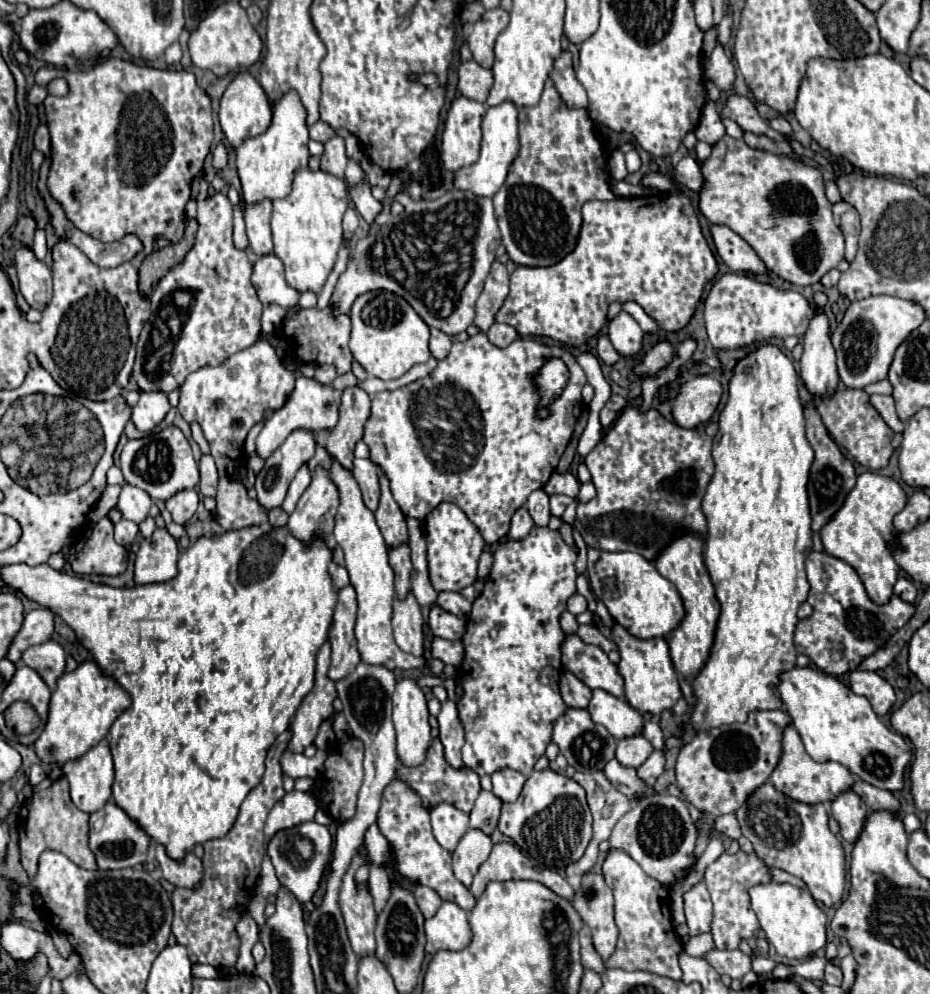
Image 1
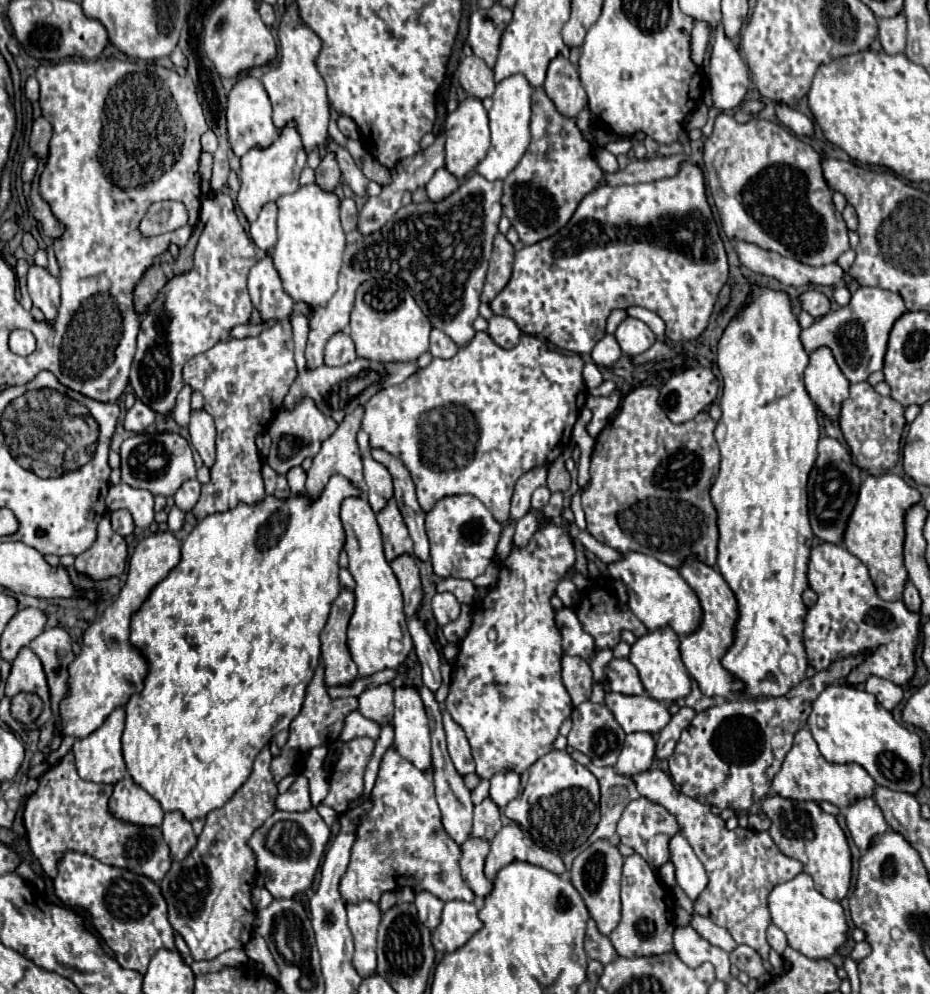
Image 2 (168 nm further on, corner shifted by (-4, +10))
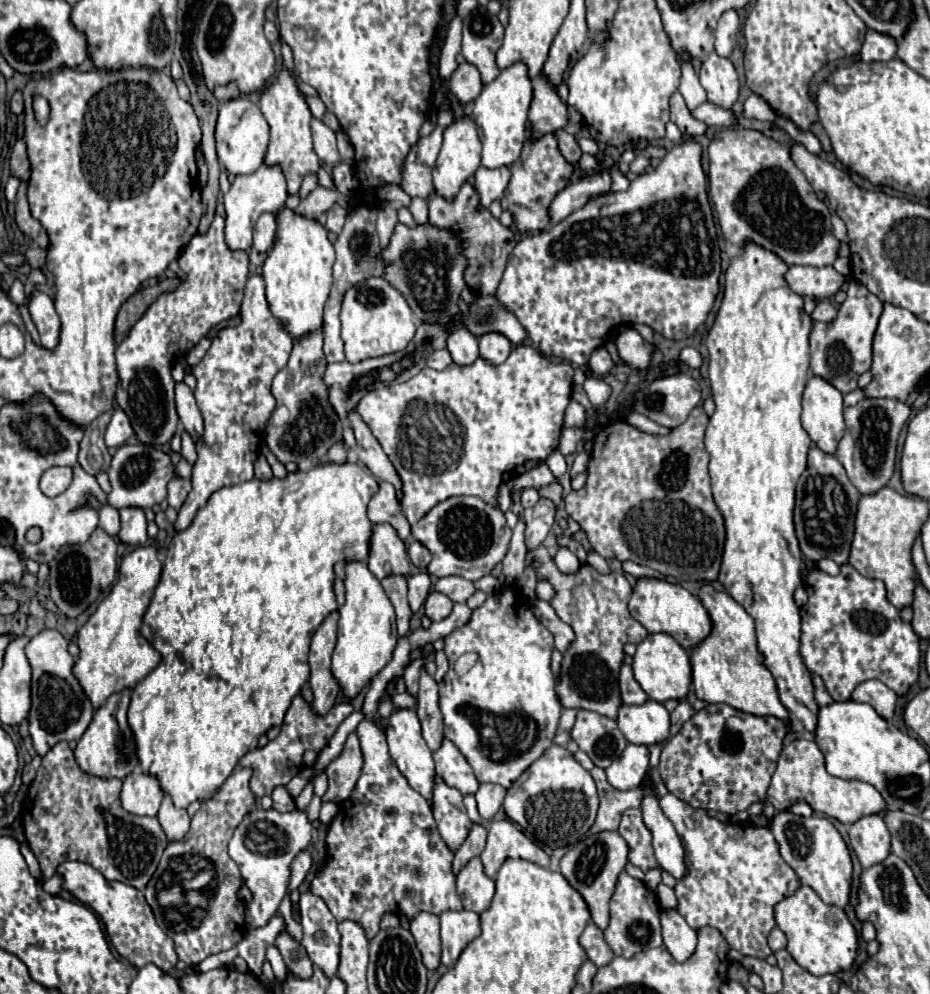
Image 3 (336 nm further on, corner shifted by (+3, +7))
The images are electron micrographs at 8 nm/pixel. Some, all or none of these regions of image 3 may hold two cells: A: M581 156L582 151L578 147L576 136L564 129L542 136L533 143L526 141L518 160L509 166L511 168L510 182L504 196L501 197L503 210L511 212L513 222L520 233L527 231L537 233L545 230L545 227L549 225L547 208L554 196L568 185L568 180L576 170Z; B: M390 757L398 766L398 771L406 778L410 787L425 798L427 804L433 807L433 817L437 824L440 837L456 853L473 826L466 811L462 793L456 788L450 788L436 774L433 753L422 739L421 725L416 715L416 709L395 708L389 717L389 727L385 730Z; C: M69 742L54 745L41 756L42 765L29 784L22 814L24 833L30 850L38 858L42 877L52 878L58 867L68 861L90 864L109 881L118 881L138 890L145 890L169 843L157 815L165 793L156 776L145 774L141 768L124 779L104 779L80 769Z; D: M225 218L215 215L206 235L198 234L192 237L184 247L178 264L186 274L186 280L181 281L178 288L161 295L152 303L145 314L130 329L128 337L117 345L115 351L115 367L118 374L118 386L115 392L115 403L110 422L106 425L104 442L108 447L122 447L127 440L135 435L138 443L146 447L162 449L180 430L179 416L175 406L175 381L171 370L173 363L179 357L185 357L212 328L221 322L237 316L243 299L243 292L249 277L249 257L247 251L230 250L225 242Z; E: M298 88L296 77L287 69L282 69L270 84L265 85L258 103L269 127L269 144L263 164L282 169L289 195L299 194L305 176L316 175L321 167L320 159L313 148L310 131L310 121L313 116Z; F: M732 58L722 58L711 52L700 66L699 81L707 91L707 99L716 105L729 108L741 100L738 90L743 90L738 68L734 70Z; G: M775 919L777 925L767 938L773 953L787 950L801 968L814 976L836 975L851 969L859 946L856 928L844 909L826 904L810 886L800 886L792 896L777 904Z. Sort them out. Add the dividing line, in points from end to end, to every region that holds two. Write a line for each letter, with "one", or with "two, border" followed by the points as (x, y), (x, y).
A: two, border (553, 134), (557, 150), (575, 167)
B: two, border (436, 774), (432, 790), (433, 806)
C: two, border (123, 779), (119, 793), (121, 805), (126, 810), (138, 815), (156, 817)
D: two, border (116, 406), (123, 411), (135, 434)
E: one
F: one
G: two, border (777, 924), (786, 936), (785, 949)

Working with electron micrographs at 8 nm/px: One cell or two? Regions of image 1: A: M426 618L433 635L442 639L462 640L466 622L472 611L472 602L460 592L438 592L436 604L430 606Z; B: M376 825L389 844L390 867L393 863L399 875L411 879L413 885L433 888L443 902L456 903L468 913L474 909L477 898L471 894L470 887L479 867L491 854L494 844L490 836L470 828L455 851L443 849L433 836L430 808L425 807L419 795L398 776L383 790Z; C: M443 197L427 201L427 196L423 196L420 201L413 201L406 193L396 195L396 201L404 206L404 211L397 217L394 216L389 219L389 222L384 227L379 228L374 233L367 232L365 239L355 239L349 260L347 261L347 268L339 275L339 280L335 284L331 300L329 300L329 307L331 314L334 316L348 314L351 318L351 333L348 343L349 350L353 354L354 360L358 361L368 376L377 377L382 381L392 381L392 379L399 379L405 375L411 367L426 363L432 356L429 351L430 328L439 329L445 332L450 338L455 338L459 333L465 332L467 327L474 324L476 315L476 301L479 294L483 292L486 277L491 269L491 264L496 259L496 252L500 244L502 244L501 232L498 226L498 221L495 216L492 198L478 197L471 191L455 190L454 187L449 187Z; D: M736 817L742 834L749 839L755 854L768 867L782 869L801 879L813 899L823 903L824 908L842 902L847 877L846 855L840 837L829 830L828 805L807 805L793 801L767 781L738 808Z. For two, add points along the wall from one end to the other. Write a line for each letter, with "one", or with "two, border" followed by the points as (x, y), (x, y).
A: two, border (435, 604), (451, 612), (466, 621)
B: two, border (452, 852), (452, 872), (456, 878), (469, 888)
C: two, border (349, 313), (349, 307), (363, 292), (375, 289), (390, 290), (398, 294), (430, 327)
D: one

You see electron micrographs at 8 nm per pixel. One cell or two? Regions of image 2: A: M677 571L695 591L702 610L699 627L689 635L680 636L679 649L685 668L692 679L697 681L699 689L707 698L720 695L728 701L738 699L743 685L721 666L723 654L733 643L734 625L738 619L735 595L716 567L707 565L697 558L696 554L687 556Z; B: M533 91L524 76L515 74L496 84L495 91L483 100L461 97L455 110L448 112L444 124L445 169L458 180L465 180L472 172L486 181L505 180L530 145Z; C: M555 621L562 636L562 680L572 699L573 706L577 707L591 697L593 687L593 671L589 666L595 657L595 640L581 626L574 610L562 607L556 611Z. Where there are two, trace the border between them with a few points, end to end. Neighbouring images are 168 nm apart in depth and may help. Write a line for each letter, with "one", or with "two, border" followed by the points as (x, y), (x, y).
A: one
B: two, border (482, 100), (481, 102), (489, 122), (490, 144), (485, 155), (474, 167), (474, 171)
C: two, border (563, 654), (581, 656), (588, 662)

